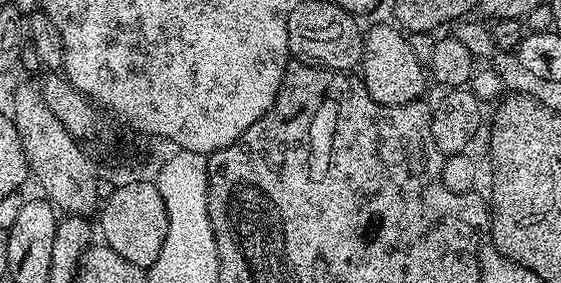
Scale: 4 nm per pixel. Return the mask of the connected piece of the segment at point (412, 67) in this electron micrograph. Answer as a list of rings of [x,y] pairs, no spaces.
[[[376,24],[364,32],[364,53],[358,72],[363,79],[365,90],[370,94],[370,98],[374,98],[374,102],[387,105],[411,104],[423,97],[420,95],[424,92],[426,68],[422,61],[414,58],[408,36],[399,27],[389,24]]]

